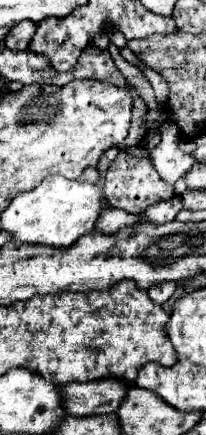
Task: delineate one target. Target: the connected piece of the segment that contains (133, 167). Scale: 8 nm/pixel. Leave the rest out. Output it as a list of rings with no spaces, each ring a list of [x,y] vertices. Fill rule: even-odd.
[[[120,154],[106,174],[106,200],[114,208],[122,208],[126,212],[144,212],[148,206],[168,200],[172,196],[174,186],[160,180],[156,168],[148,158],[132,158],[128,154]]]

